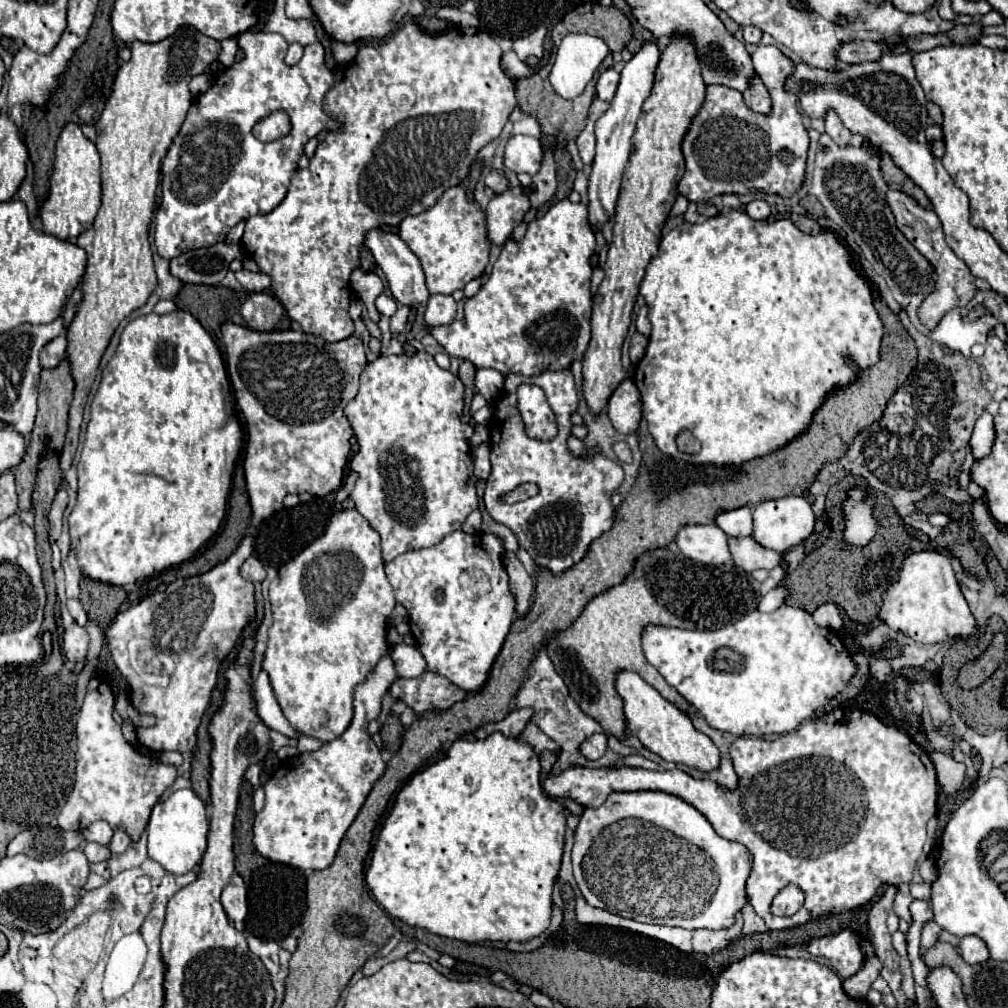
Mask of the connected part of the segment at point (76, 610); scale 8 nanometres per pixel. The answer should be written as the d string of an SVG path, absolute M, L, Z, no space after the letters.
M67 599L67 609L69 609L71 617L73 617L81 627L87 625L87 613L85 613L83 605L79 603L79 599Z

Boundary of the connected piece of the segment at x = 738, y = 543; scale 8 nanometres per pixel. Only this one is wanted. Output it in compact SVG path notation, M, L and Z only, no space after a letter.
M731 537L729 539L729 549L733 553L733 561L737 567L745 571L755 571L755 569L775 569L783 563L783 553L779 551L769 551L761 547L753 537Z

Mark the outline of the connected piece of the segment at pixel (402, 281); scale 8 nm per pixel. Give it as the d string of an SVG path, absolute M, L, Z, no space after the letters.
M371 229L367 235L365 235L365 247L373 253L377 265L383 269L383 273L387 275L387 281L389 281L389 287L393 291L393 297L399 301L399 303L405 303L405 305L411 305L415 307L417 305L417 313L419 313L419 319L423 317L423 309L425 309L425 303L429 299L429 291L425 287L425 273L423 273L423 267L421 267L421 261L417 259L417 255L407 247L407 243L395 235L395 233L387 233L383 229Z

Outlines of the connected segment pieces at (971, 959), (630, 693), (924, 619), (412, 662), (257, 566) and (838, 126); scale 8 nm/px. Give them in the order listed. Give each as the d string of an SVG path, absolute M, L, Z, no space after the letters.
M969 935L969 937L961 939L961 943L959 943L959 955L969 965L977 965L977 963L983 963L983 961L989 959L989 949L987 949L987 945L979 937Z
M621 671L617 675L617 691L625 701L625 717L629 731L637 735L649 751L663 757L665 761L683 763L699 771L713 771L719 767L721 753L715 743L705 733L697 731L685 713L681 713L673 703L669 703L655 687L651 687L637 673Z
M919 551L903 559L897 581L885 589L879 619L923 645L943 643L955 637L977 639L979 629L977 619L959 591L951 559L937 551Z
M407 643L395 645L391 651L391 657L395 661L395 671L399 677L419 677L427 669L427 663L421 651L413 645L407 645Z
M249 557L243 567L241 567L241 575L247 579L247 581L263 581L267 577L261 561L257 557Z
M833 111L827 113L827 119L825 119L825 131L827 131L827 135L829 135L839 147L849 147L849 145L851 145L851 133L843 127L841 119L839 119Z

